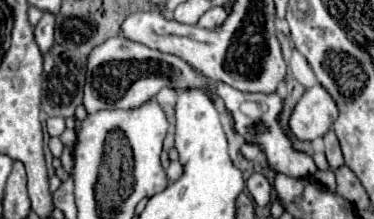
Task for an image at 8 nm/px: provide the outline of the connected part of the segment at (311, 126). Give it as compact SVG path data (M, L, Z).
M314 84L296 104L290 118L290 130L298 140L316 140L330 130L336 118L336 102L322 84Z

